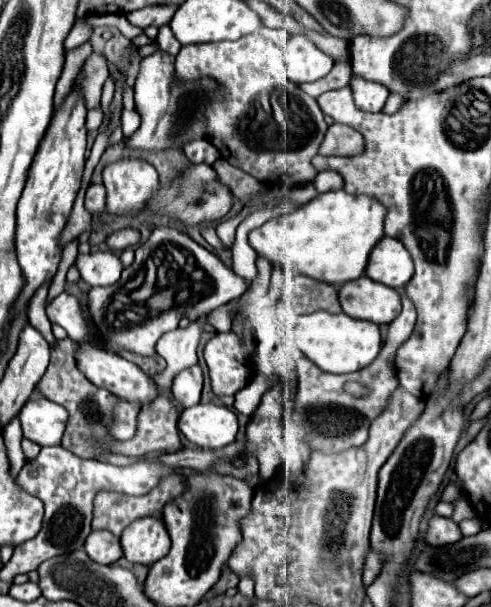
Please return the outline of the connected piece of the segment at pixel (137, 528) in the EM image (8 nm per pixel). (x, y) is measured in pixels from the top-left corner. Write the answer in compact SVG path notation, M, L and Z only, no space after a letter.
M147 516L131 522L123 530L121 546L123 546L123 556L129 562L151 566L169 552L171 540L165 522L161 518Z

